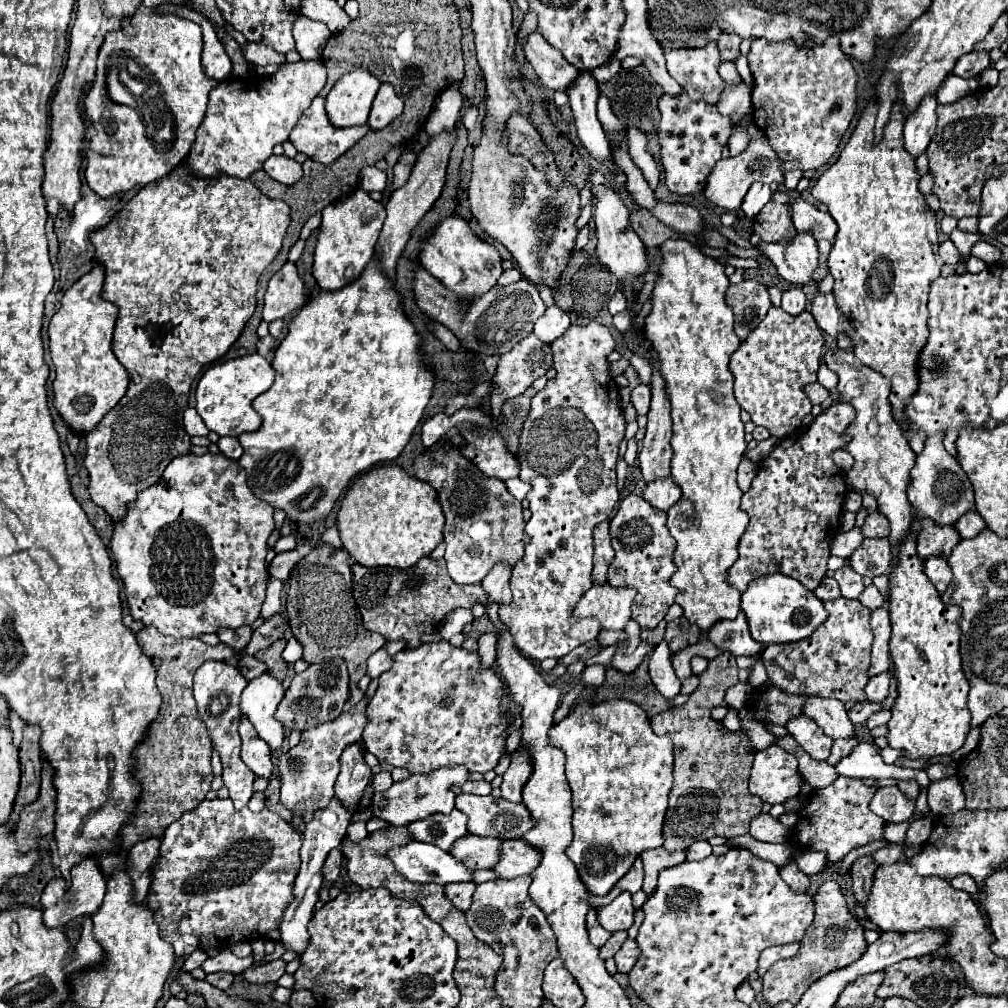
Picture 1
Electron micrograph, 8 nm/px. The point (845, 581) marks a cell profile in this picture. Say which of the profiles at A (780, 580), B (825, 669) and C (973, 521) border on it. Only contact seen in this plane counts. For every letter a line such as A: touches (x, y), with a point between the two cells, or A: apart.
A: apart
B: touches (849, 598)
C: apart

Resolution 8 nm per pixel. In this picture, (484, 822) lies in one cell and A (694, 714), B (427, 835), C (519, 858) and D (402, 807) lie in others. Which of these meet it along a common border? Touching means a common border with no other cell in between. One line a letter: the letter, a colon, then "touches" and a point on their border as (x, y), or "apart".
A: apart
B: touches (466, 817)
C: touches (510, 838)
D: touches (455, 800)

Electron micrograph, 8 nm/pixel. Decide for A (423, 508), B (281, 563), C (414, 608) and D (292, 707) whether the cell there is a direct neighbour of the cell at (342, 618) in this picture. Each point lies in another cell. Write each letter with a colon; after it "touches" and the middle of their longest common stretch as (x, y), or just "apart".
A: touches (345, 550)
B: touches (294, 566)
C: touches (360, 612)
D: touches (345, 664)

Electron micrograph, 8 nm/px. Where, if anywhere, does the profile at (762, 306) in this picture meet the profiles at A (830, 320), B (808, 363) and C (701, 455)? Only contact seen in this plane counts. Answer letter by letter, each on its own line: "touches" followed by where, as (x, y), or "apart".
A: apart
B: touches (757, 324)
C: touches (733, 314)

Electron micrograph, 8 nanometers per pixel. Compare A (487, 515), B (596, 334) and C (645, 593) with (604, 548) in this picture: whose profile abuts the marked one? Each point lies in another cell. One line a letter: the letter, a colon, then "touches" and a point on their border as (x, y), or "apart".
A: apart
B: touches (593, 549)
C: touches (612, 549)

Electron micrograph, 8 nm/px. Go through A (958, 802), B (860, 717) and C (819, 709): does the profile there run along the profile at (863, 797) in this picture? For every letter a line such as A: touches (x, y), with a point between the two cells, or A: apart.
A: apart
B: apart
C: apart

